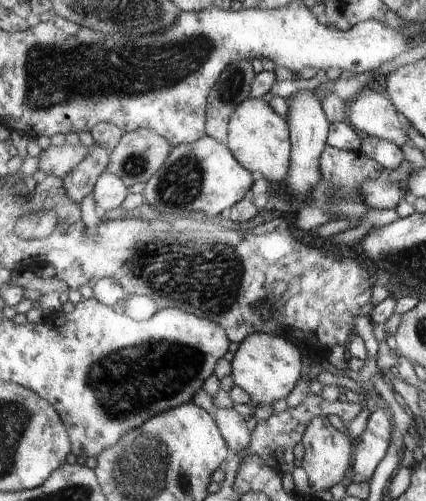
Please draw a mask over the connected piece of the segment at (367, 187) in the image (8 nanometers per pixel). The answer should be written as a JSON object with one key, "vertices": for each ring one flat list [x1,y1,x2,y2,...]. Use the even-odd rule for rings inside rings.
{"vertices":[[377,178,367,179,361,185,361,197,363,203,369,209,395,209,401,199,408,200,410,194,407,190,398,187,397,183,392,183,388,179]]}

